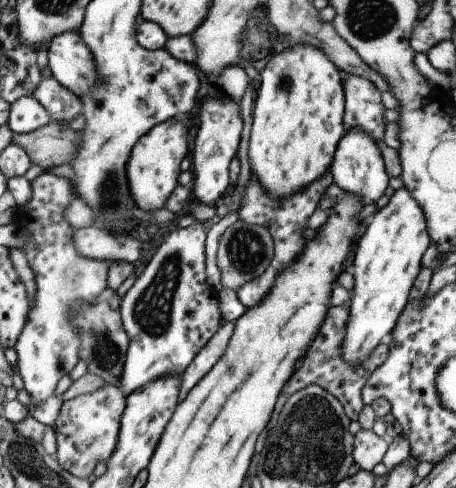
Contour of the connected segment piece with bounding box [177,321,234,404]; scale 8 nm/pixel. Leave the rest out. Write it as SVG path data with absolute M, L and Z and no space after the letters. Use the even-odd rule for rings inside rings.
M234 321L226 323L220 327L214 336L206 342L206 346L200 349L194 360L190 362L188 368L182 374L182 384L180 384L180 394L178 402L180 404L186 398L188 392L202 379L210 369L223 356L230 337L233 334Z

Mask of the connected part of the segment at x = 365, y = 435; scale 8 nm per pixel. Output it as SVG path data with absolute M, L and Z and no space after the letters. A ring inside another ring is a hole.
M364 429L355 435L353 459L364 470L374 470L374 466L383 462L383 458L390 452L390 440L379 437L374 431Z

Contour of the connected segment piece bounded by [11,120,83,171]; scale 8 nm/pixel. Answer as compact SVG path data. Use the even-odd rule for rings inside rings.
M51 120L34 132L14 133L12 143L27 150L32 164L48 171L55 166L71 164L83 143L83 136L61 121Z

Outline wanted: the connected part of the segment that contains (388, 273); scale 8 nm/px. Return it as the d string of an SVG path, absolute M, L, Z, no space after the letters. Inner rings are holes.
M406 187L389 192L389 202L375 213L372 222L367 224L364 234L357 242L357 249L354 252L352 266L349 270L354 276L353 294L350 298L351 307L349 319L343 336L343 359L350 364L357 365L365 363L366 359L373 354L381 342L387 341L404 307L409 302L409 294L414 286L414 281L420 274L420 260L424 252L430 246L431 238L427 231L426 217L420 204L410 194Z

